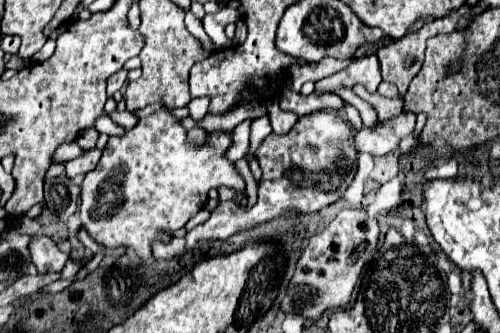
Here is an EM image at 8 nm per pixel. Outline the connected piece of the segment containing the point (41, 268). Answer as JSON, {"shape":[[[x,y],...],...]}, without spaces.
{"shape":[[[40,236],[34,238],[30,242],[30,254],[32,254],[32,262],[36,264],[38,272],[46,274],[46,272],[62,272],[64,264],[68,262],[68,254],[62,252],[56,242],[48,236]]]}

